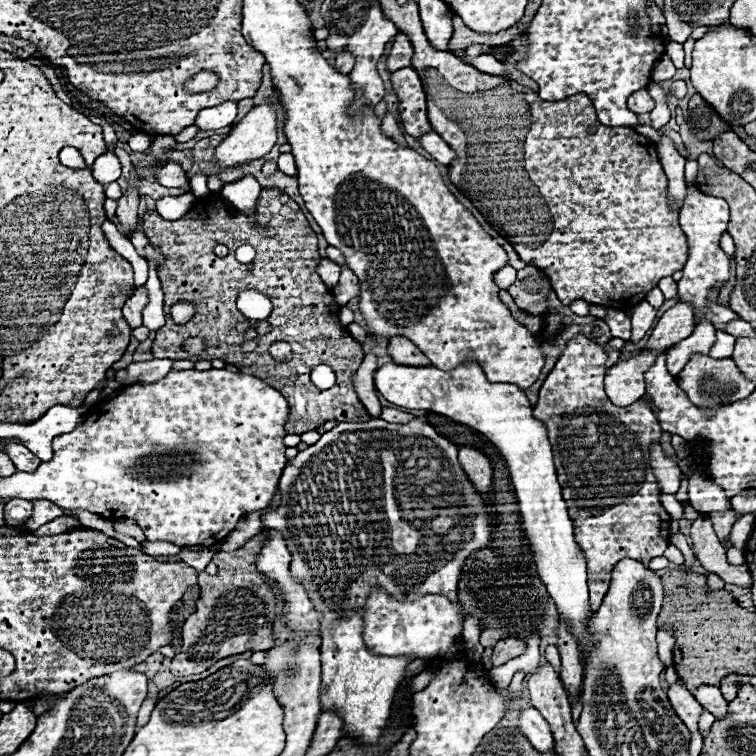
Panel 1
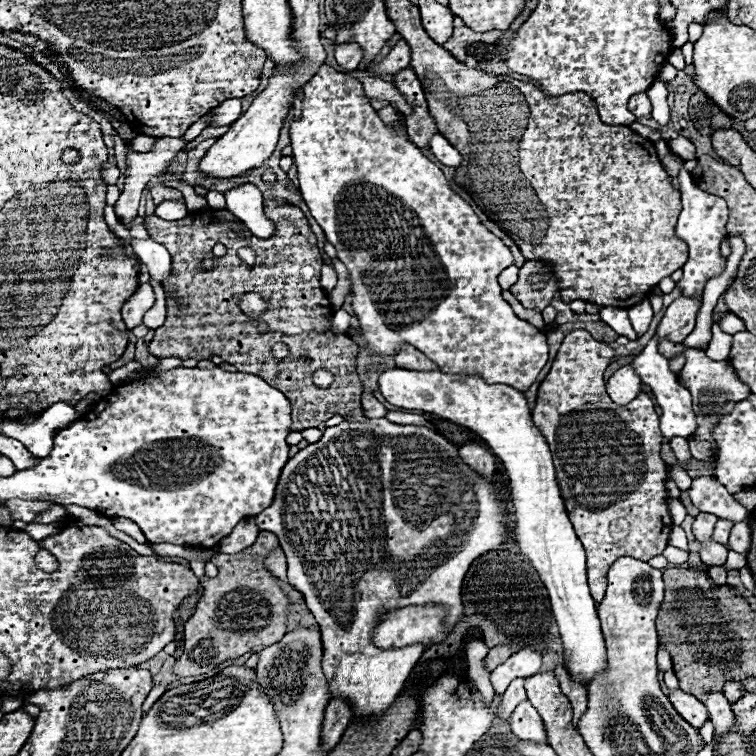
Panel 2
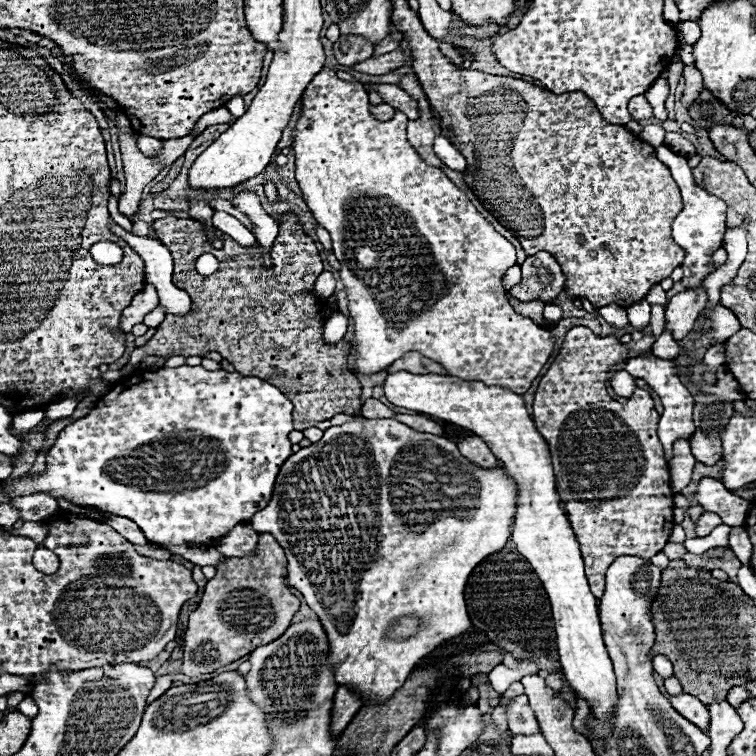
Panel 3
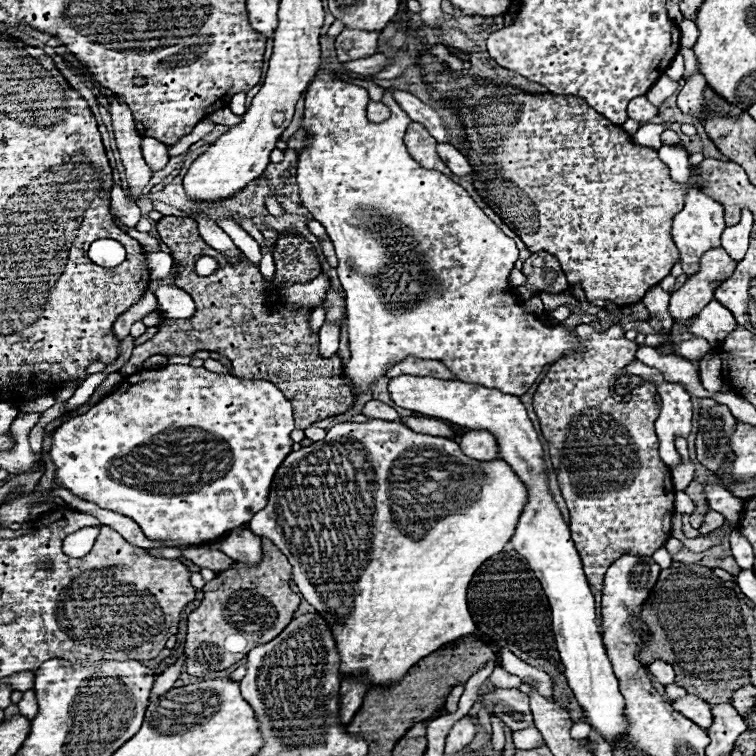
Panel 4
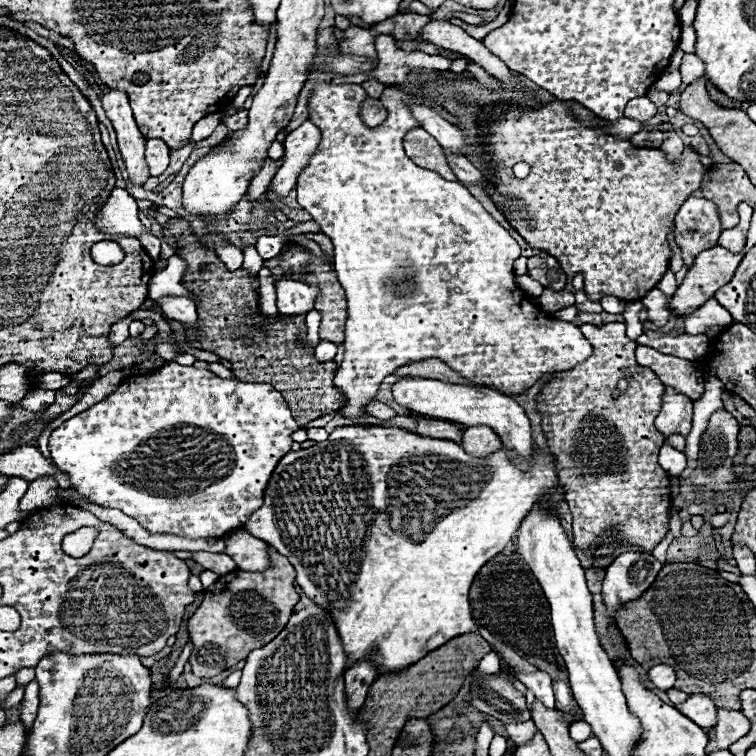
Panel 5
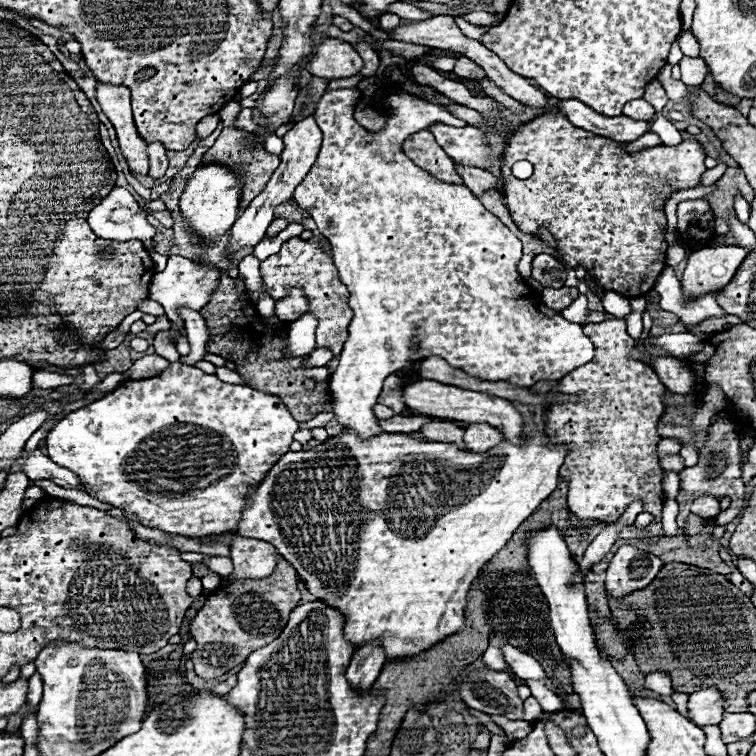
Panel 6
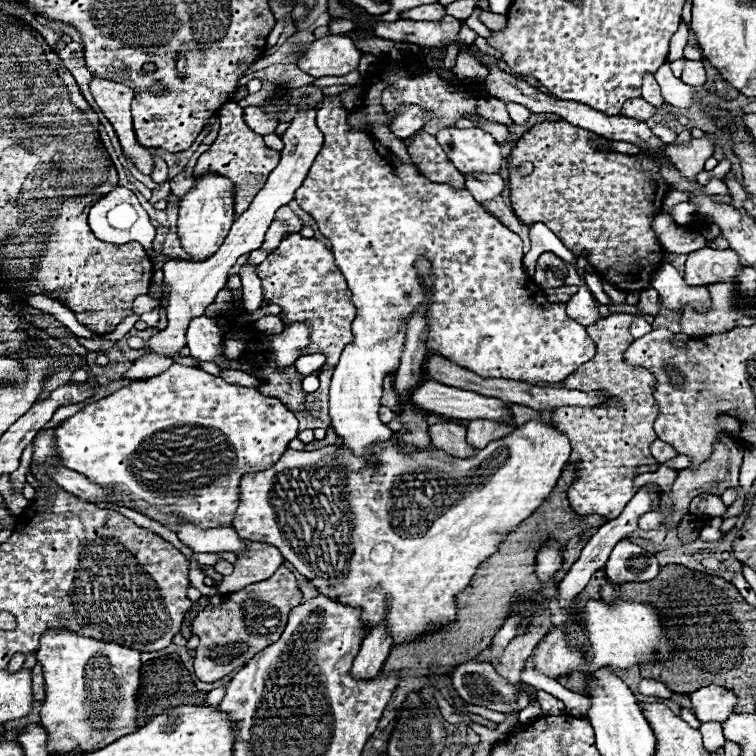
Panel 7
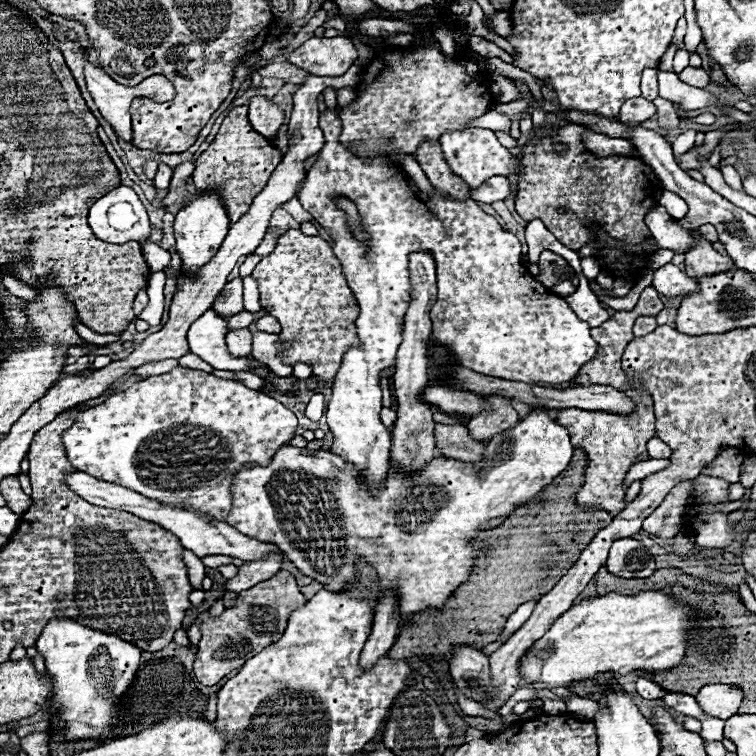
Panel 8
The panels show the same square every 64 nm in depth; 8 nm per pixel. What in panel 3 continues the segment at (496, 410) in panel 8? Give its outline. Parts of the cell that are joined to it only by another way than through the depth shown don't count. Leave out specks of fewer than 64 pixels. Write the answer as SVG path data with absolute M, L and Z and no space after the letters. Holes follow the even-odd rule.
M468 436L464 438L460 444L460 454L468 460L472 460L472 464L480 464L480 468L492 468L498 464L496 456L492 450L488 448L488 444L480 438L480 436Z

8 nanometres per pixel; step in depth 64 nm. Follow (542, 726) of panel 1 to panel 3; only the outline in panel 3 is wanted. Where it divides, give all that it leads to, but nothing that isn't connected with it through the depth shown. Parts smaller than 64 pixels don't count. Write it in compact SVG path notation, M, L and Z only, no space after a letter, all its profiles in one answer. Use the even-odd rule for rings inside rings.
M522 694L508 706L508 730L514 736L532 736L540 734L540 726L534 710L528 704L528 698Z

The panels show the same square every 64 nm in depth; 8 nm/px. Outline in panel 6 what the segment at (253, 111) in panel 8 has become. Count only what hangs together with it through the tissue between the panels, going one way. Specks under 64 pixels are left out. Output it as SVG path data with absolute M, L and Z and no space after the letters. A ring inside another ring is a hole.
M242 108L242 110L240 110L240 116L238 116L234 128L248 130L248 132L258 132L258 130L262 130L258 124L252 122L252 110L250 110L250 108Z

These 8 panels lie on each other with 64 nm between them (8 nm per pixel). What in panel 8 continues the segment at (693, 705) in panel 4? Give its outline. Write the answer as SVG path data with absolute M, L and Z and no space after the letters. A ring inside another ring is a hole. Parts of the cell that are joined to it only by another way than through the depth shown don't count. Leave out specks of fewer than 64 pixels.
M708 684L696 694L696 702L706 716L728 720L742 704L742 690L730 684Z

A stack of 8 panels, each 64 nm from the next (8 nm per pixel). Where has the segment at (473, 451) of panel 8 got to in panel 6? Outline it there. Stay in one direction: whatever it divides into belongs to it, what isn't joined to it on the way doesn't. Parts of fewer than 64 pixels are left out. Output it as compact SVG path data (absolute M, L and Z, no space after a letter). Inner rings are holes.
M432 420L428 424L424 424L420 428L422 436L426 440L436 440L436 442L452 442L458 448L464 448L462 436L464 436L464 428L456 426L454 422L442 422L442 420Z

